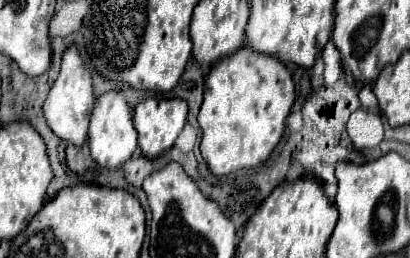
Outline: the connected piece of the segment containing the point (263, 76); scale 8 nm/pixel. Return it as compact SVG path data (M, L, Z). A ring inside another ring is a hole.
M244 45L220 59L206 77L204 103L198 115L202 127L200 151L212 175L250 169L268 161L284 135L284 121L294 103L294 81L286 65L274 55L258 53Z

